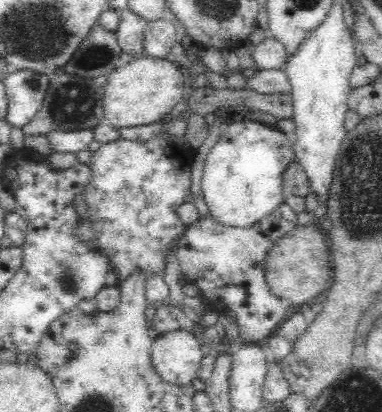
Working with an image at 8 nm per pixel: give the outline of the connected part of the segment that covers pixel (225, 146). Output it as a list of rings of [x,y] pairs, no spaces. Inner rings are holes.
[[[254,117],[231,122],[205,160],[202,191],[205,204],[219,224],[252,227],[285,201],[282,181],[285,169],[295,160],[293,138]]]

